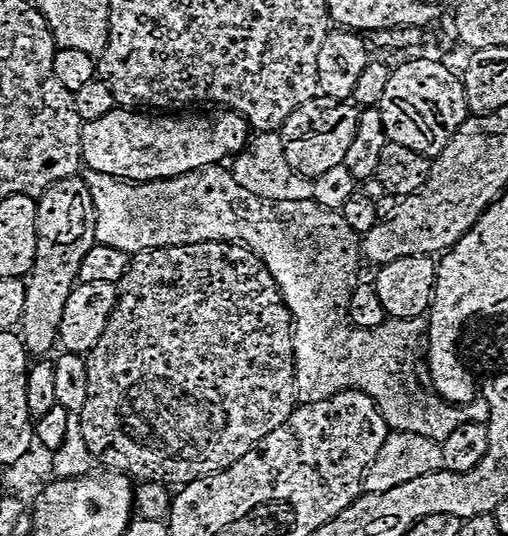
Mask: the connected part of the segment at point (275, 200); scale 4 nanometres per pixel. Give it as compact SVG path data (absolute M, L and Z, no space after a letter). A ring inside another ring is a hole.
M279 131L256 132L236 153L231 164L232 176L224 166L210 164L207 168L196 168L193 172L171 176L168 180L143 182L118 180L110 174L85 167L82 175L86 190L90 190L92 209L96 215L96 243L114 246L131 254L147 248L168 248L172 244L193 244L203 240L242 242L270 270L280 288L280 297L292 315L292 363L297 393L303 394L311 388L328 388L324 390L329 393L339 392L342 388L359 388L383 406L384 418L393 429L405 428L408 431L389 431L386 442L382 442L382 450L378 450L364 473L363 491L390 490L390 486L398 486L398 482L441 471L444 464L442 450L437 442L444 440L464 421L483 421L486 412L481 401L475 399L457 406L440 399L431 391L423 392L412 380L400 380L396 388L404 401L387 405L388 392L384 389L384 379L388 376L388 367L396 368L400 360L407 358L408 351L416 344L412 335L417 325L410 320L389 319L377 328L353 328L342 319L342 310L348 306L348 290L354 283L352 275L356 272L356 263L362 260L362 244L358 233L346 226L346 218L342 218L338 210L323 208L312 199L312 181L298 174L298 170L286 162Z

